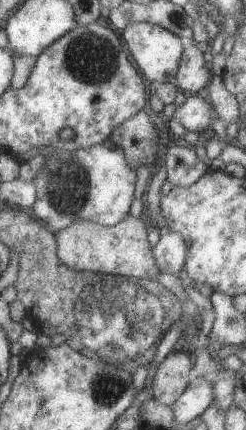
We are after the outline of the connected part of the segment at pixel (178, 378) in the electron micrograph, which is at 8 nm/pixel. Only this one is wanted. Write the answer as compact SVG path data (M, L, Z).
M183 351L167 354L165 360L158 365L158 370L156 371L152 381L152 390L154 393L153 399L165 404L166 406L172 406L189 385L192 375L194 374L193 367L194 359L191 352Z

